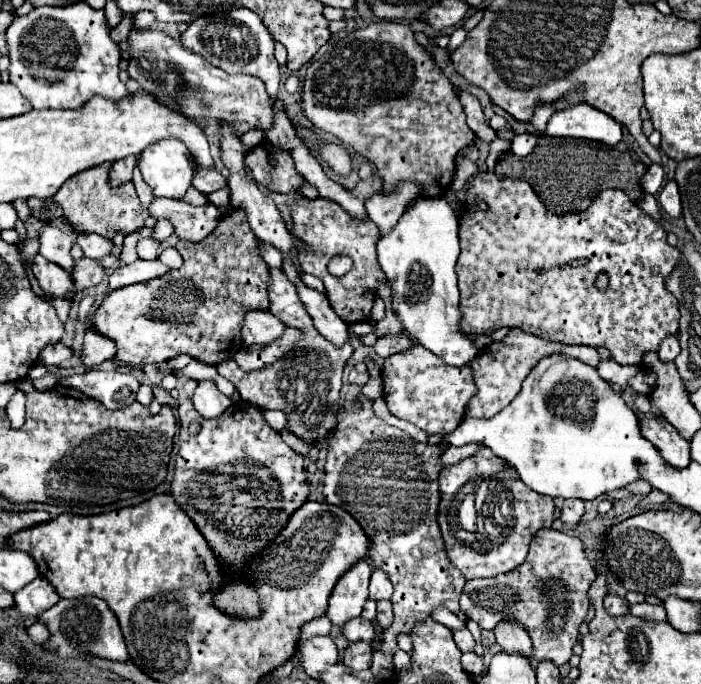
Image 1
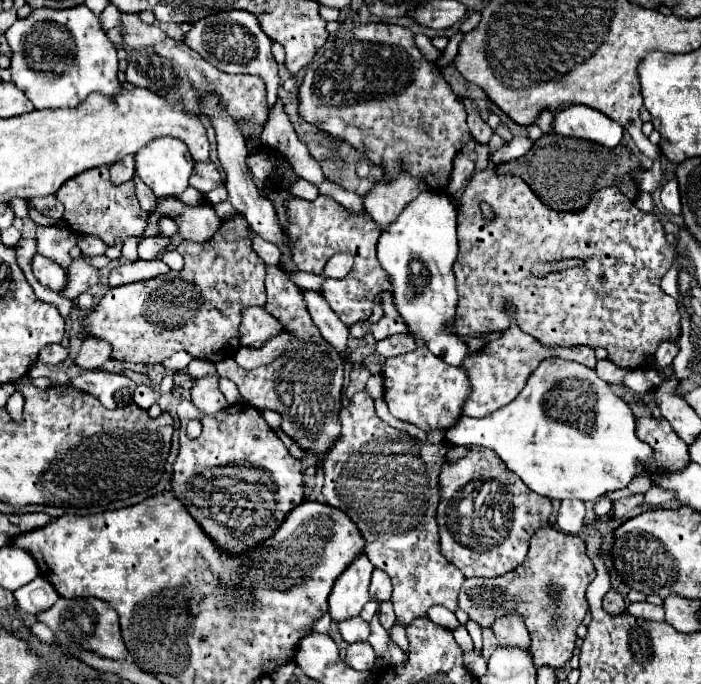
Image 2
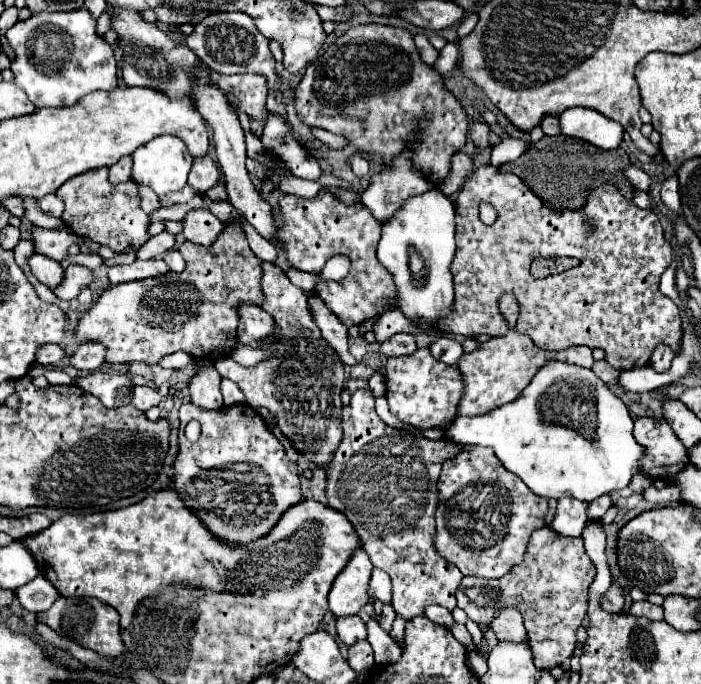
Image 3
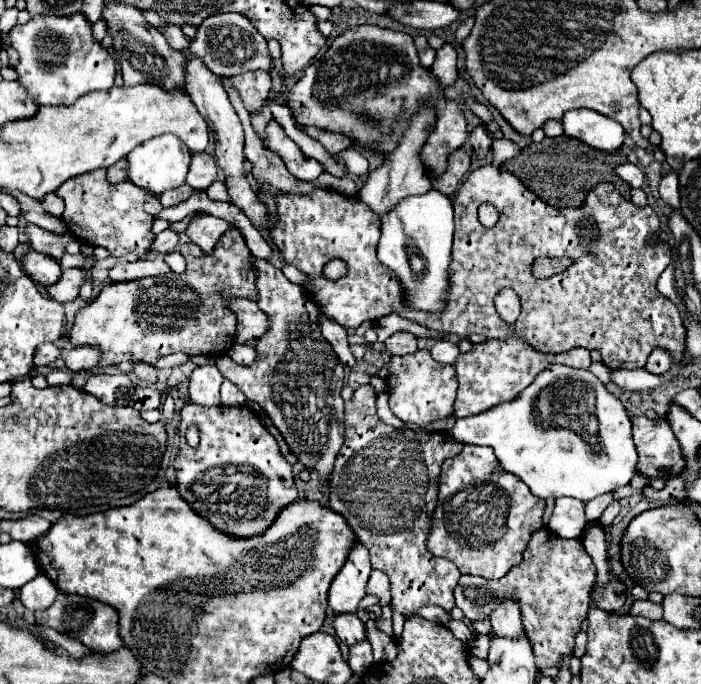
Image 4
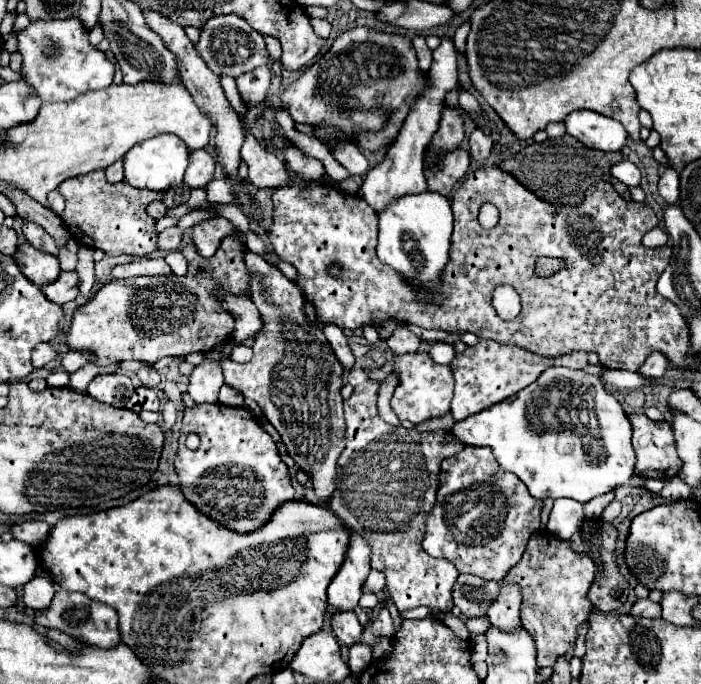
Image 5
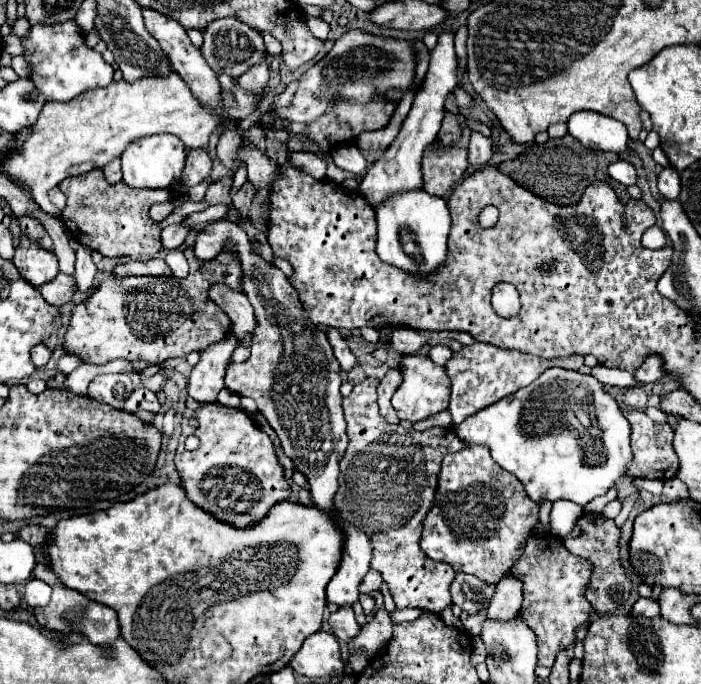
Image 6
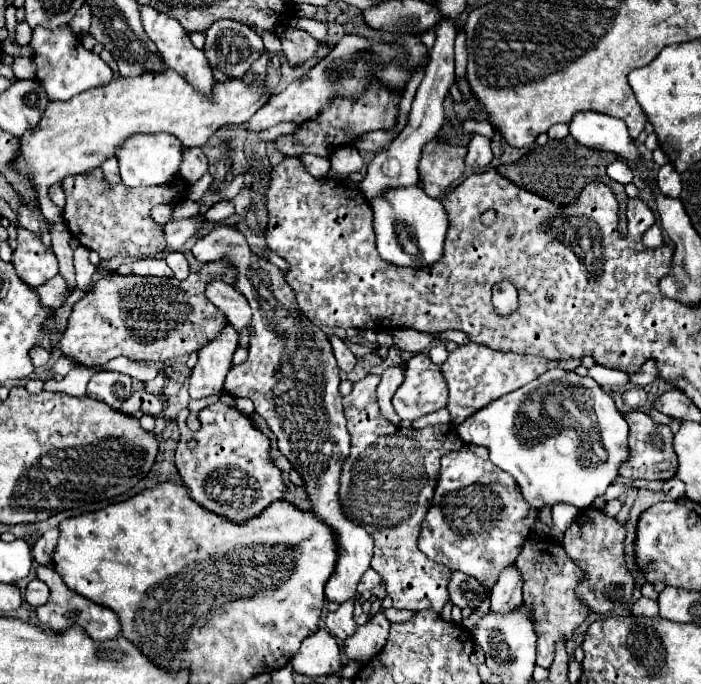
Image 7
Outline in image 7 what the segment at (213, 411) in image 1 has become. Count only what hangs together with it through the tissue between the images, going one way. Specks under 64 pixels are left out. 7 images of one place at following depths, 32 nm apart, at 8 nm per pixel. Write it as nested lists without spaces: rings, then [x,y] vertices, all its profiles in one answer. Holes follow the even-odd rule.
[[[226,324],[220,336],[210,340],[204,348],[196,352],[198,362],[190,376],[190,398],[200,400],[222,392],[222,384],[228,368],[232,366],[232,356],[236,348],[238,332],[232,328],[232,324]]]

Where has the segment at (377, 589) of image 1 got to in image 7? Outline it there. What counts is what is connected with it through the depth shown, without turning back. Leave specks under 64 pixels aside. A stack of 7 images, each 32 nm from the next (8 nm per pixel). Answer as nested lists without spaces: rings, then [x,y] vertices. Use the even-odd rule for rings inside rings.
[[[368,568],[368,572],[364,572],[360,584],[358,584],[358,592],[366,592],[366,590],[372,590],[374,586],[378,586],[382,582],[380,574],[376,574],[372,568]]]

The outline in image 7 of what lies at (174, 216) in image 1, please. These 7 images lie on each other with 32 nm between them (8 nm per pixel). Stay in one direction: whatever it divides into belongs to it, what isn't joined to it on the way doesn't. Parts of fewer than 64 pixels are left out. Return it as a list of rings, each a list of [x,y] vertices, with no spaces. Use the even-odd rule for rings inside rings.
[[[216,226],[208,236],[196,242],[192,254],[200,262],[228,260],[228,264],[236,268],[234,288],[252,308],[252,328],[248,330],[248,360],[230,368],[224,380],[224,392],[232,396],[246,396],[254,402],[254,410],[266,420],[268,428],[278,438],[280,452],[302,476],[312,512],[336,532],[338,560],[326,584],[326,598],[342,604],[356,594],[362,574],[370,568],[374,540],[362,526],[348,520],[344,510],[340,510],[340,468],[350,452],[350,434],[342,412],[342,394],[338,392],[340,370],[328,336],[316,326],[312,326],[312,330],[276,330],[284,312],[298,310],[296,296],[286,284],[284,272],[272,262],[254,256],[246,238],[236,228]],[[322,344],[324,350],[320,350]]]

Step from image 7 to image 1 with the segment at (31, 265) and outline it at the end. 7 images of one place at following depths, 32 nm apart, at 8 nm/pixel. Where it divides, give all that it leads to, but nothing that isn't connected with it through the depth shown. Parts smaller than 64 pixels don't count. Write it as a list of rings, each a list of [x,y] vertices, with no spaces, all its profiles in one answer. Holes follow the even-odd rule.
[[[34,256],[32,260],[32,272],[38,280],[38,284],[56,296],[68,296],[68,292],[72,290],[72,278],[68,272],[64,272],[64,268],[44,260],[44,256]]]

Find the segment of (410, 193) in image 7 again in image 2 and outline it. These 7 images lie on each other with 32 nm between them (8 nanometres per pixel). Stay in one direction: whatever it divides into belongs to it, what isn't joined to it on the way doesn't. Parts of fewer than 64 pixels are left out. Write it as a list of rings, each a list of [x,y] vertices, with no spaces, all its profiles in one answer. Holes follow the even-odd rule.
[[[422,192],[420,196],[416,196],[416,200],[410,200],[400,216],[382,230],[382,236],[378,240],[378,260],[388,272],[394,286],[394,306],[412,328],[412,334],[420,334],[426,340],[426,348],[450,366],[460,366],[464,356],[470,354],[466,344],[448,328],[448,322],[452,322],[456,316],[456,278],[452,274],[456,254],[456,206],[442,192]]]

